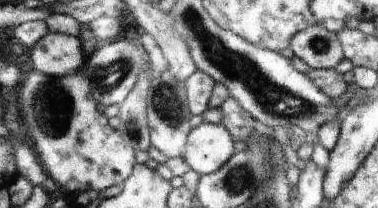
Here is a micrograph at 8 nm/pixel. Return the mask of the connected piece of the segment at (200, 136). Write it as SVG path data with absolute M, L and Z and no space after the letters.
M200 123L186 142L184 159L200 175L216 173L228 162L239 146L223 124Z

